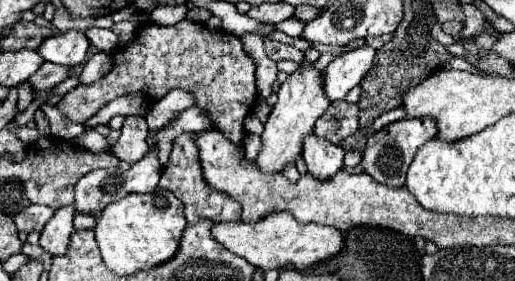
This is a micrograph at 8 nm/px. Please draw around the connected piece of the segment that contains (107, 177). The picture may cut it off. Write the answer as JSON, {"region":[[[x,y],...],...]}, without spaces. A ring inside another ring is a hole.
{"region":[[[158,148],[150,154],[146,154],[138,164],[132,164],[130,170],[120,170],[120,168],[104,168],[104,170],[92,170],[86,176],[82,176],[76,186],[74,186],[74,206],[78,212],[86,214],[100,214],[102,208],[108,204],[132,194],[132,192],[156,192],[158,180],[160,180],[160,164],[158,164]]]}

